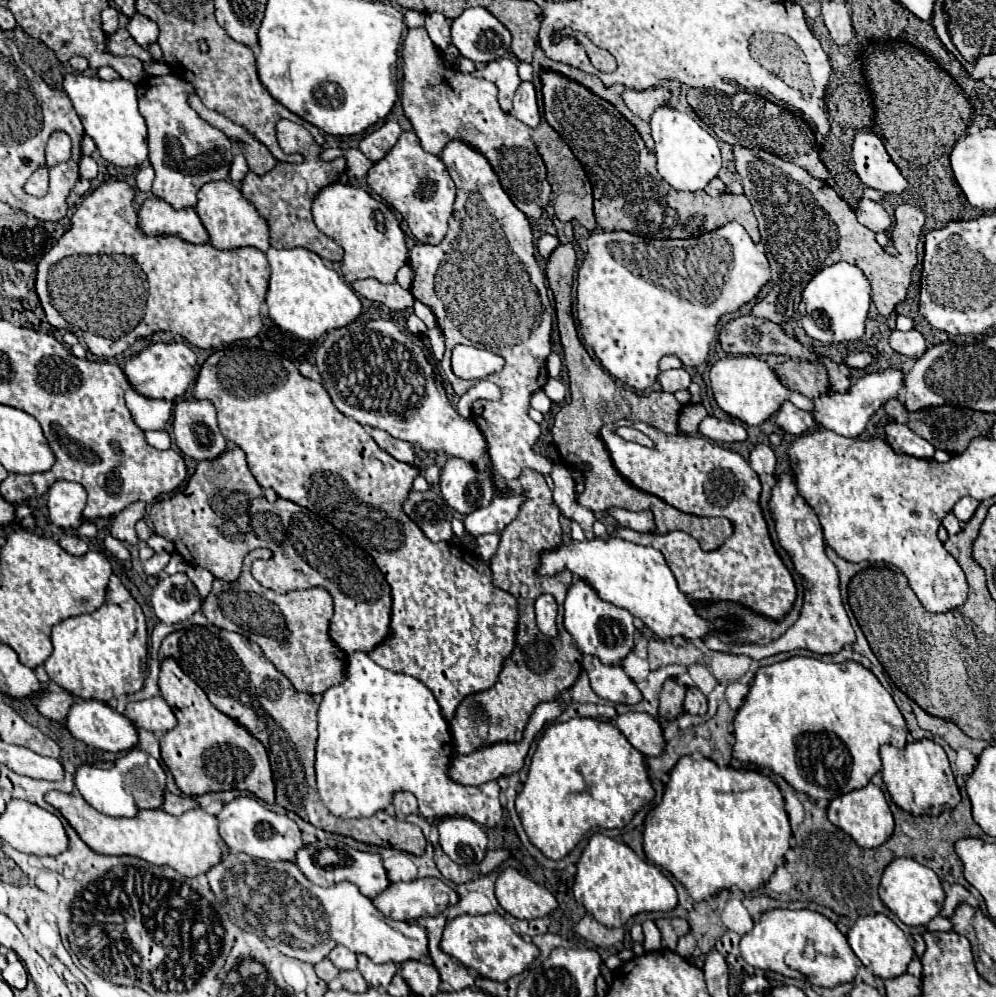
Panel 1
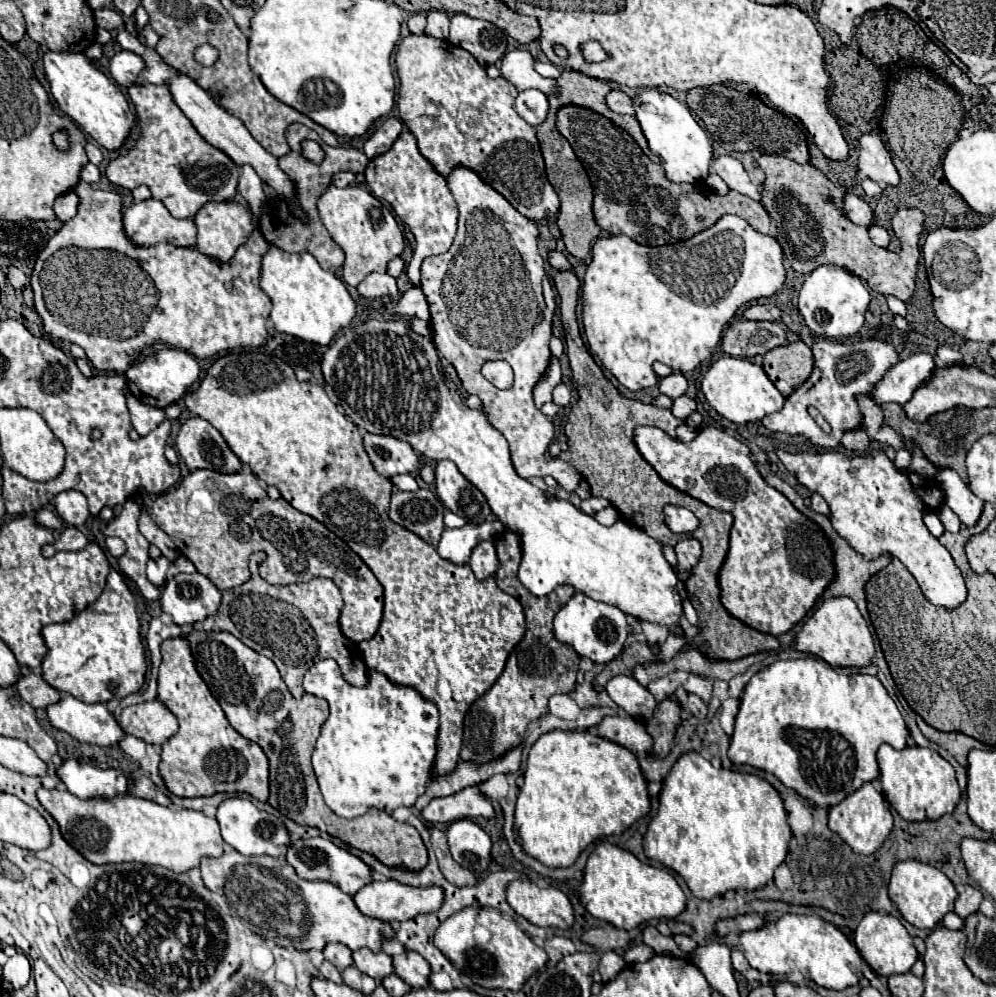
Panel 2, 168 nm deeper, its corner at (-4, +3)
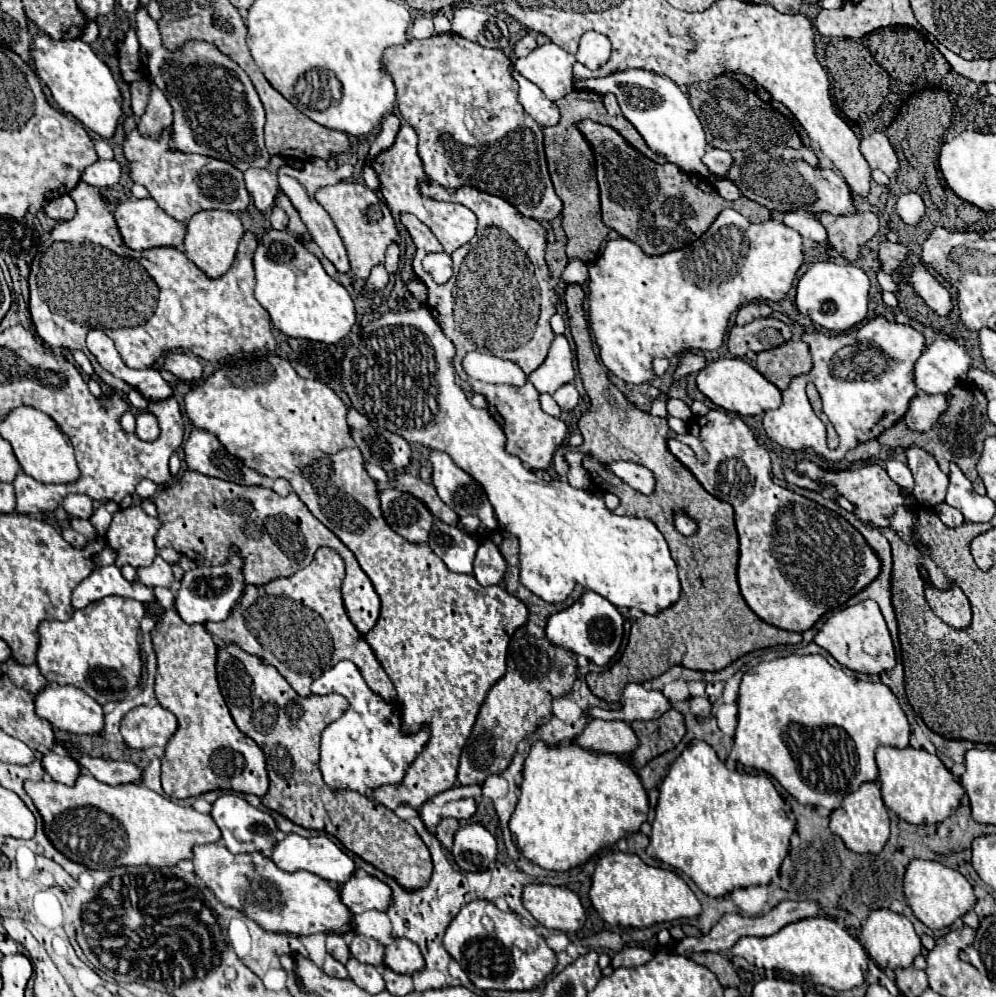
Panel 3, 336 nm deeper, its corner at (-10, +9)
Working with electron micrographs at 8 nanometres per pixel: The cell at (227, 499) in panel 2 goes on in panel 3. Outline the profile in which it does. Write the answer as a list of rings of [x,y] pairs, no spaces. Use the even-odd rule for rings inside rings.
[[[185,471],[183,479],[157,493],[155,505],[161,521],[155,537],[159,549],[173,547],[175,551],[191,557],[197,565],[205,567],[227,563],[237,549],[243,559],[243,579],[251,585],[263,585],[275,577],[289,577],[307,567],[317,549],[335,549],[347,567],[343,601],[351,623],[363,635],[375,627],[381,613],[381,599],[377,591],[373,591],[373,583],[369,583],[369,577],[361,571],[353,551],[349,551],[333,531],[317,521],[295,493],[279,497],[273,489],[259,485],[241,487],[217,477],[199,475],[197,471]]]

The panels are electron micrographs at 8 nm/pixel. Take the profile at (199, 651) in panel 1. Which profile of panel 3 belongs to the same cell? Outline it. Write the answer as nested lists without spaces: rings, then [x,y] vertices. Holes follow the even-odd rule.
[[[217,643],[217,679],[233,721],[267,757],[271,785],[261,799],[265,807],[305,829],[319,829],[335,835],[349,851],[373,863],[385,875],[395,877],[405,889],[427,885],[433,861],[423,839],[407,821],[399,819],[375,799],[355,791],[343,791],[343,799],[339,799],[337,793],[325,787],[319,771],[319,737],[321,731],[349,707],[345,697],[337,693],[299,697],[273,665],[257,659],[257,655],[241,651],[237,643]]]

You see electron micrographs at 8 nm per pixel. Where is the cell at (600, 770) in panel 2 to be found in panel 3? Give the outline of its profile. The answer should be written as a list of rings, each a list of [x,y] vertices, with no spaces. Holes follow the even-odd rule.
[[[571,741],[571,743],[561,743],[561,747],[549,747],[547,743],[533,743],[531,745],[531,751],[525,759],[525,767],[523,767],[523,783],[521,783],[521,795],[519,795],[519,801],[517,801],[517,807],[511,815],[511,821],[509,821],[509,829],[513,833],[513,837],[517,839],[517,845],[519,845],[519,851],[533,863],[537,863],[539,867],[543,869],[551,869],[551,871],[567,871],[571,867],[577,867],[581,863],[585,863],[593,853],[597,853],[599,849],[603,847],[609,847],[613,845],[615,841],[619,841],[627,831],[639,831],[641,823],[647,821],[647,811],[649,811],[649,797],[647,797],[647,791],[639,779],[639,775],[635,773],[633,767],[629,767],[629,763],[625,763],[625,757],[621,755],[613,755],[613,753],[597,753],[597,751],[587,751],[583,749],[579,743]]]

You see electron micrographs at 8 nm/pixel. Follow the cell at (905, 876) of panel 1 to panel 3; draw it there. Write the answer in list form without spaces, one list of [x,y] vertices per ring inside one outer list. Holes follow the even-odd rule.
[[[913,859],[903,875],[903,893],[913,915],[931,929],[945,929],[953,925],[975,905],[971,883],[959,871],[945,867],[939,861]]]

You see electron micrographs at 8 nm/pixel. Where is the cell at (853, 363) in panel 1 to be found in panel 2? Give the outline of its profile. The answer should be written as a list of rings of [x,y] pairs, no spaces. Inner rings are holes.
[[[817,339],[811,345],[811,351],[813,351],[813,357],[815,357],[813,373],[807,379],[811,383],[799,385],[785,399],[783,409],[773,413],[773,415],[763,417],[761,423],[763,423],[765,429],[769,429],[773,433],[779,431],[779,433],[787,433],[787,435],[803,435],[807,439],[813,439],[815,443],[821,443],[819,447],[823,447],[823,449],[837,449],[837,445],[841,443],[841,435],[845,431],[853,431],[853,429],[861,427],[861,411],[859,411],[859,405],[857,405],[855,397],[857,395],[869,395],[869,391],[879,383],[879,379],[883,379],[883,375],[895,363],[899,363],[901,359],[899,359],[899,353],[895,351],[895,347],[891,343],[879,341],[879,339],[861,341],[861,365],[859,365],[859,347],[857,347],[857,343],[847,345],[847,343],[835,343],[835,341],[829,341],[829,339]],[[831,359],[833,359],[833,363],[831,363]],[[837,361],[839,361],[839,365],[837,365]],[[857,367],[861,367],[861,369],[857,369]],[[809,405],[817,407],[817,411],[833,427],[829,437],[825,433],[791,433],[791,425],[793,425],[793,431],[795,429],[813,429],[811,425],[815,425],[815,423],[807,413]]]

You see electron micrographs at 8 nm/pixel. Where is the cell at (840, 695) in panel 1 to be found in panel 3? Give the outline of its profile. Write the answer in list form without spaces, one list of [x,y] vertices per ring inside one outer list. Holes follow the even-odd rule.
[[[789,655],[789,657],[781,657],[781,659],[761,663],[757,667],[749,669],[741,679],[737,705],[739,705],[739,725],[737,725],[737,731],[735,731],[735,745],[733,745],[731,757],[735,757],[745,767],[763,769],[769,775],[773,775],[803,805],[823,805],[827,809],[837,809],[841,805],[841,801],[845,799],[845,795],[859,789],[861,783],[877,779],[879,769],[877,769],[877,763],[875,763],[875,749],[879,745],[891,745],[891,747],[907,747],[909,745],[909,733],[911,733],[909,721],[907,721],[907,715],[903,713],[897,697],[893,695],[893,691],[883,683],[859,681],[855,677],[849,677],[849,675],[845,675],[843,669],[835,669],[833,665],[829,665],[827,659],[821,657],[821,655]]]

